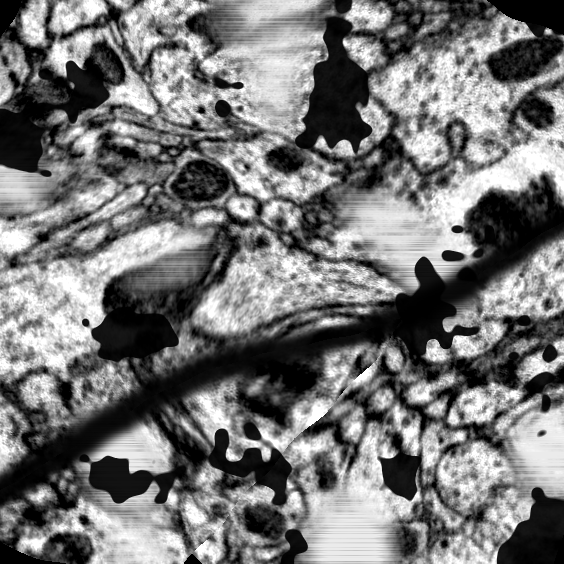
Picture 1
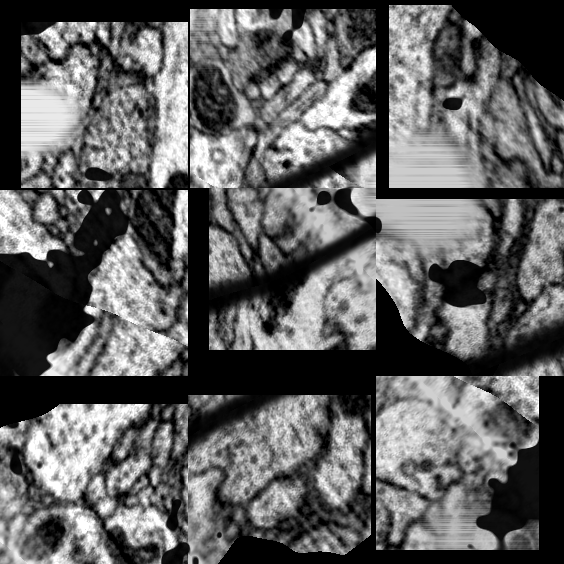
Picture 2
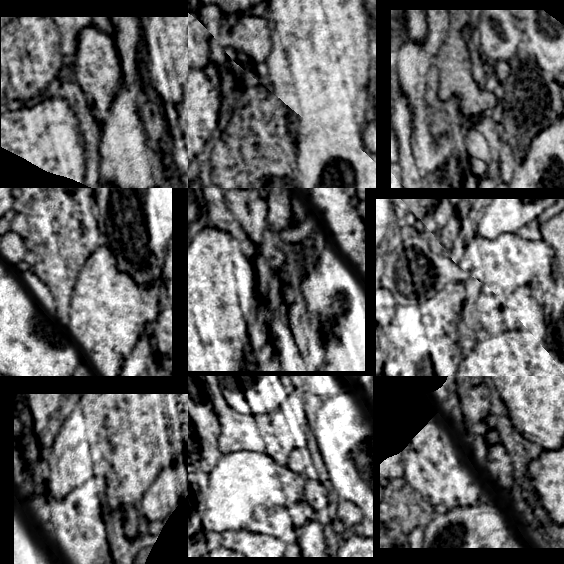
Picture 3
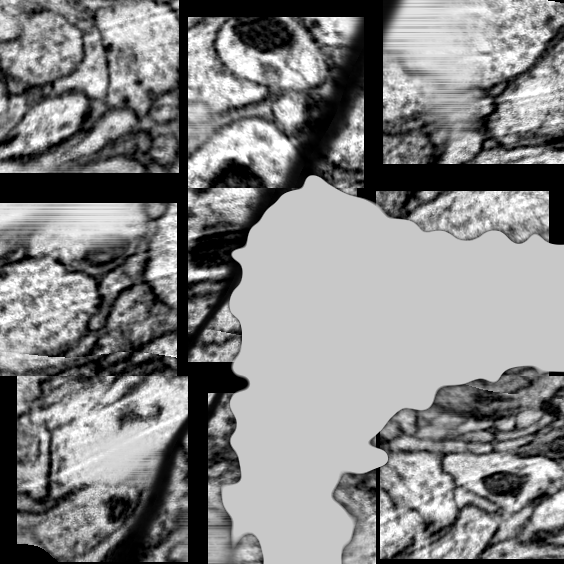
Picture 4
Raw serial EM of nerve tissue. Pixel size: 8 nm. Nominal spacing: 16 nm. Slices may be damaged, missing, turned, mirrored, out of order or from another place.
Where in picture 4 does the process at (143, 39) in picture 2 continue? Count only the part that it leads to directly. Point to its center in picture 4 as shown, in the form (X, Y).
(464, 146)

